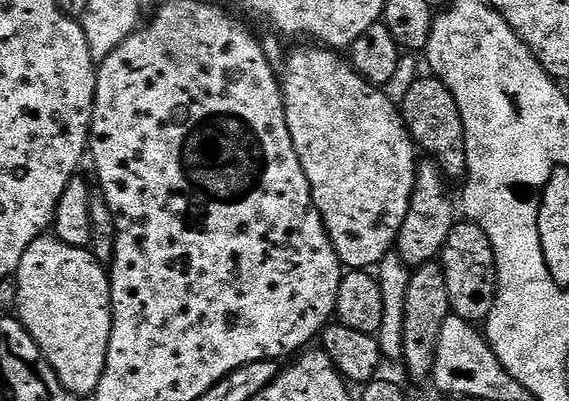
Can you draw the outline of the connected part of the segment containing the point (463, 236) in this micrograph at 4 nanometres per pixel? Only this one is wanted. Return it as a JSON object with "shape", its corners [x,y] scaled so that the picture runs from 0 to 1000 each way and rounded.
{"shape":[[[801,554],[772,638],[786,701],[786,731],[794,783],[833,810],[858,796],[873,733],[873,658],[861,596],[838,556]]]}

